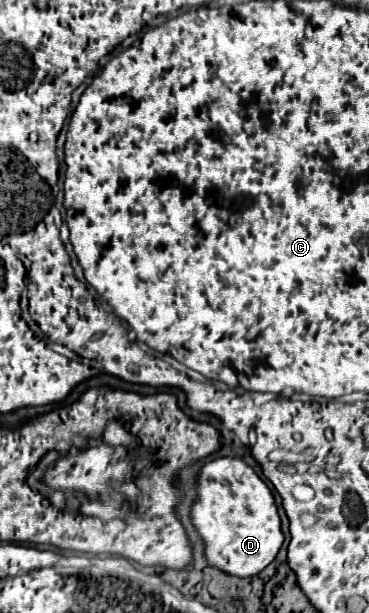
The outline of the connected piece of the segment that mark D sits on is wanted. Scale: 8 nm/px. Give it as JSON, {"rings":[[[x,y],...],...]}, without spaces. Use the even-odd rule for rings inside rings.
{"rings":[[[221,456],[213,458],[211,462],[203,464],[201,470],[197,472],[197,482],[195,482],[195,502],[191,504],[191,524],[195,526],[199,538],[203,540],[205,546],[205,560],[209,568],[221,570],[229,576],[239,576],[239,578],[251,578],[259,574],[267,564],[271,564],[283,544],[283,532],[281,532],[281,520],[277,514],[277,506],[273,500],[271,490],[267,484],[239,458],[231,456]]]}

